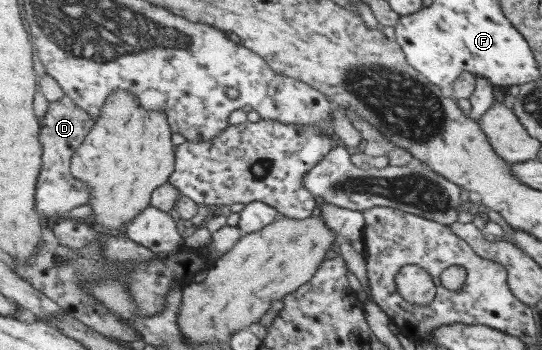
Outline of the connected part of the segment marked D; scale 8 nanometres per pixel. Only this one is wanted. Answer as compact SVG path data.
M68 96L49 104L45 114L40 139L43 142L43 171L39 175L37 184L37 208L42 215L54 215L57 213L66 217L68 211L86 205L91 198L91 189L71 172L71 163L74 153L87 139L95 125L95 120L76 105L76 102Z

